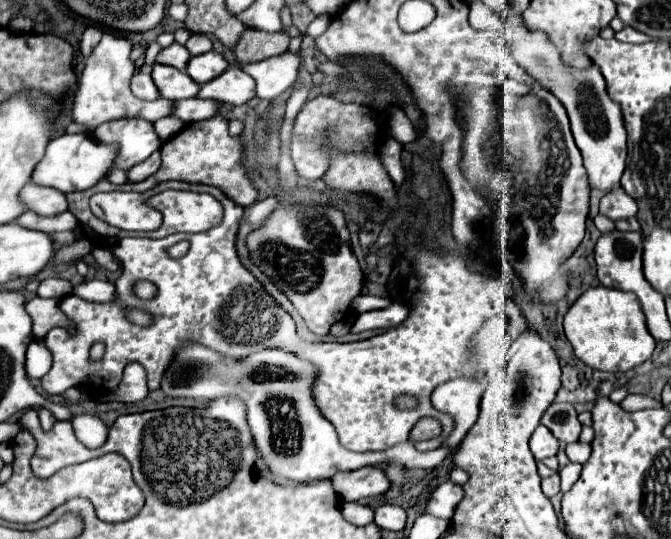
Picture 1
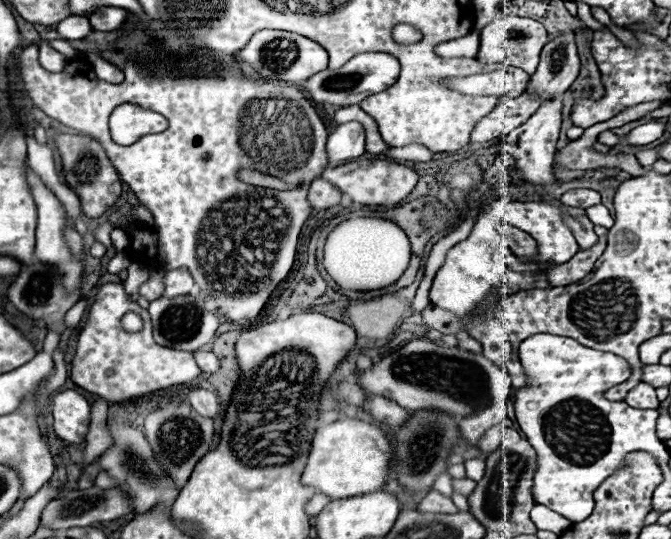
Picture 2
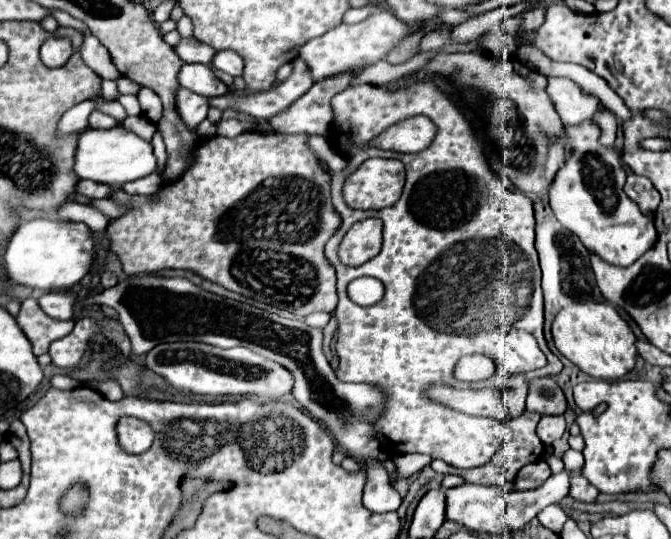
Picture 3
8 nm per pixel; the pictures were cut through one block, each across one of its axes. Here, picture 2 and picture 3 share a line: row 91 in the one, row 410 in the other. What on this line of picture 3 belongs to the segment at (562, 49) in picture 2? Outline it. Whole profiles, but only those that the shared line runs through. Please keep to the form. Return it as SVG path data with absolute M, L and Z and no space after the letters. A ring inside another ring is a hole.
M534 378L530 382L526 410L538 412L542 416L558 416L564 414L566 408L566 396L552 378Z

